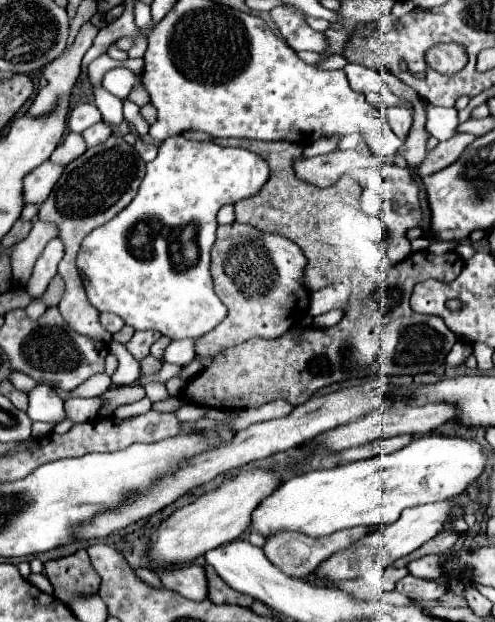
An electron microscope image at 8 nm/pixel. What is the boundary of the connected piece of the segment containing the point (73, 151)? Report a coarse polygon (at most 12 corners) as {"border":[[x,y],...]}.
{"border":[[71,132],[51,160],[65,166],[85,150],[83,136]]}

